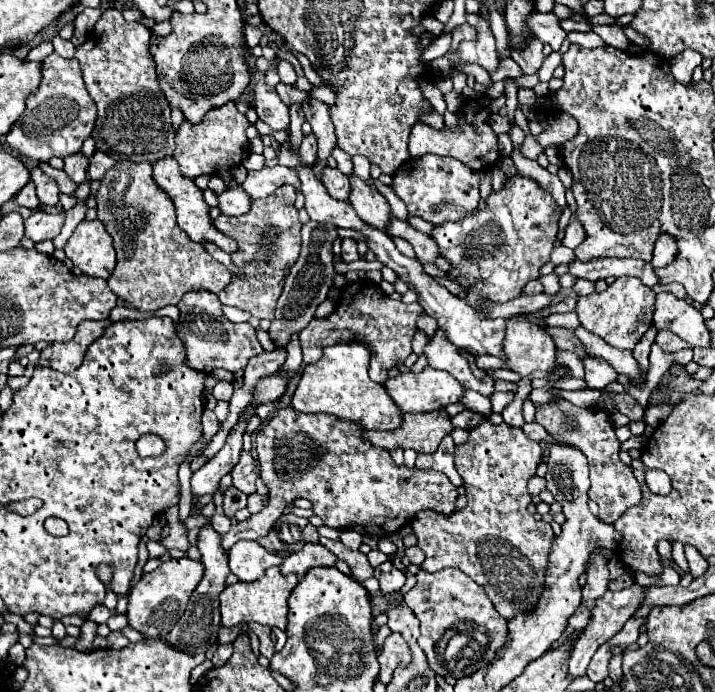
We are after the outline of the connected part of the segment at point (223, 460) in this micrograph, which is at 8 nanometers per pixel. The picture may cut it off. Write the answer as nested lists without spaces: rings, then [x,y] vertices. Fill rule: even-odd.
[[[240,421],[230,431],[224,447],[192,475],[192,497],[198,499],[202,495],[212,495],[220,483],[220,479],[232,471],[232,467],[238,463],[238,457],[242,453],[242,433],[246,431],[248,421]]]

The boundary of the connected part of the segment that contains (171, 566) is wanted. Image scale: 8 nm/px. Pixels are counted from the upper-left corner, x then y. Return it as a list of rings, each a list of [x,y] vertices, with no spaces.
[[[190,557],[170,559],[162,563],[158,569],[154,569],[152,573],[146,573],[130,589],[130,601],[128,601],[128,613],[126,613],[128,625],[146,637],[166,637],[174,627],[174,623],[186,611],[188,599],[202,577],[204,577],[202,561],[194,561]]]

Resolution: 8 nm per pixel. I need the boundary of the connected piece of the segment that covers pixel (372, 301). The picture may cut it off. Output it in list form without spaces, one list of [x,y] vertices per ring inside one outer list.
[[[360,279],[354,283],[346,283],[340,289],[340,299],[332,315],[322,319],[312,319],[306,329],[300,331],[300,345],[304,363],[316,363],[322,357],[322,347],[336,343],[360,343],[370,351],[370,379],[376,383],[384,383],[388,379],[388,371],[404,365],[406,357],[412,353],[412,337],[418,331],[416,321],[426,315],[420,303],[402,303],[394,301],[384,291],[368,281]]]

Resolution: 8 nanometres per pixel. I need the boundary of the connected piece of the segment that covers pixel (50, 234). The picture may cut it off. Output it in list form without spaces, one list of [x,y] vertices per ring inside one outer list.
[[[34,211],[24,221],[24,237],[32,239],[34,243],[54,239],[60,233],[62,223],[64,223],[64,213],[48,215],[48,213],[42,213],[42,211]]]

